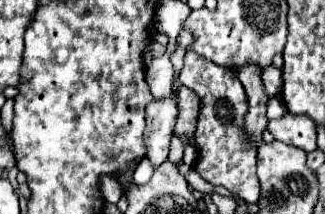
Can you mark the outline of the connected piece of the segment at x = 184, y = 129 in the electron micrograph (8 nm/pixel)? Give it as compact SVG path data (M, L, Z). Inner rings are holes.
M179 86L177 98L179 98L179 118L177 118L175 134L193 136L199 118L199 96L195 96L195 92L191 92L187 86Z

